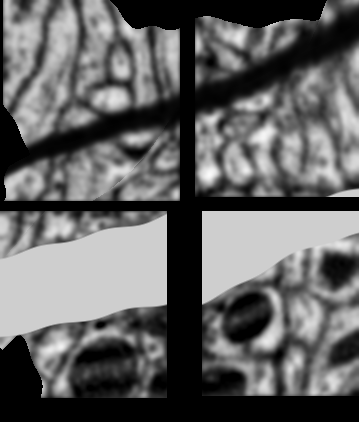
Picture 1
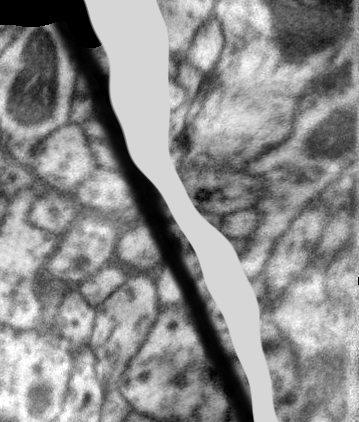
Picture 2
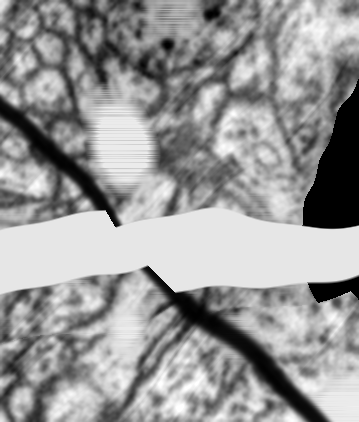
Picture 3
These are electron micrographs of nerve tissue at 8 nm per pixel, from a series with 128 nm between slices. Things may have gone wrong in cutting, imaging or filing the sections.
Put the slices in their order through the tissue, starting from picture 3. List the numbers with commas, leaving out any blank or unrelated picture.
3, 1, 2

